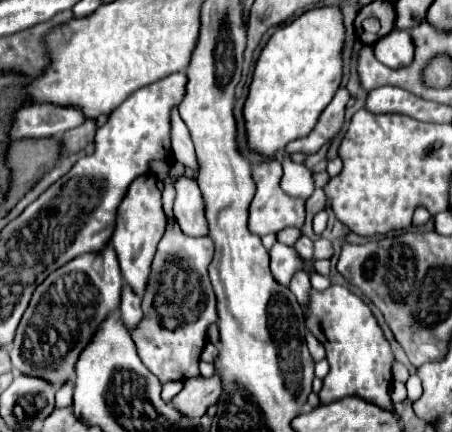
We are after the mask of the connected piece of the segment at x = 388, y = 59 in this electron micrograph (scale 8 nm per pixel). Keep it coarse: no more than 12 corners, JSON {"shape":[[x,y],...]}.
{"shape":[[393,30],[373,46],[387,68],[403,68],[413,60],[413,40]]}

